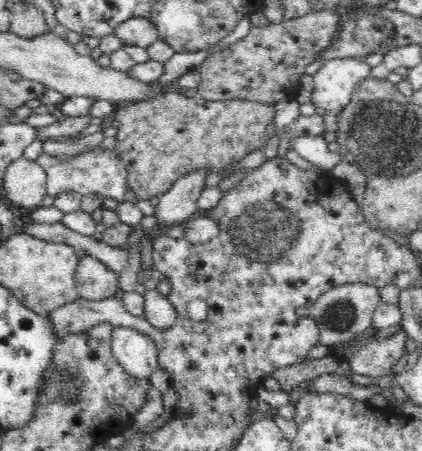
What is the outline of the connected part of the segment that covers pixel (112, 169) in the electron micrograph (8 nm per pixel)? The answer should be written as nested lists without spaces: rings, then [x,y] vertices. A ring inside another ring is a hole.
[[[99,146],[97,149],[72,155],[69,159],[59,159],[49,154],[42,153],[36,160],[47,174],[47,193],[49,197],[59,198],[66,194],[77,194],[85,197],[90,194],[101,195],[101,197],[115,200],[123,204],[133,197],[129,187],[129,173],[125,169],[125,163],[117,153],[117,148],[112,150]]]

